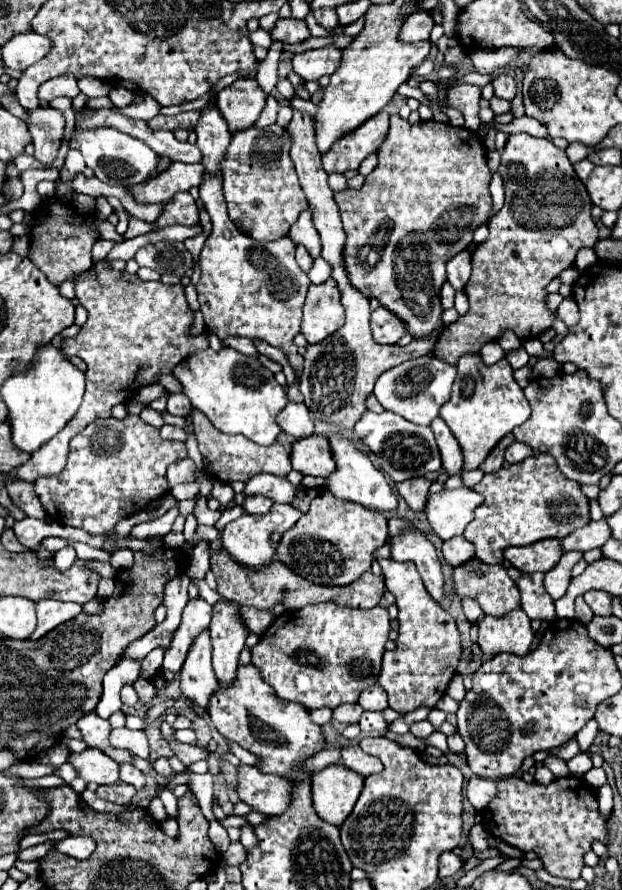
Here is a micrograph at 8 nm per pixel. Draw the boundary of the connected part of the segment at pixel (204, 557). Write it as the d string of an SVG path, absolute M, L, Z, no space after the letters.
M200 543L192 549L192 561L188 563L186 575L190 579L204 579L206 571L210 569L210 549L206 543Z

